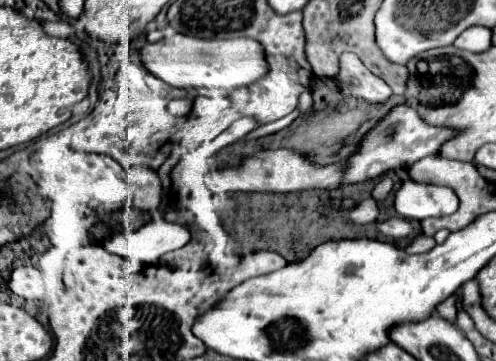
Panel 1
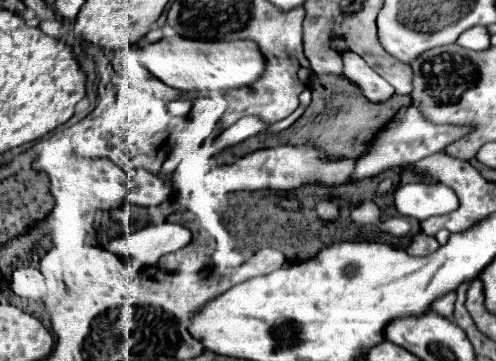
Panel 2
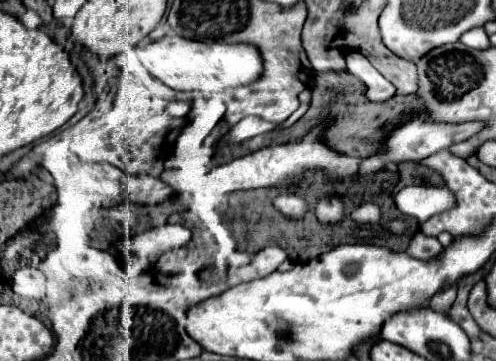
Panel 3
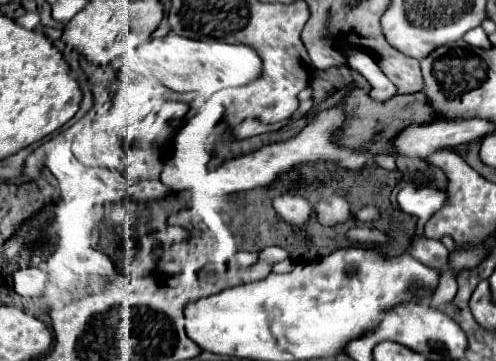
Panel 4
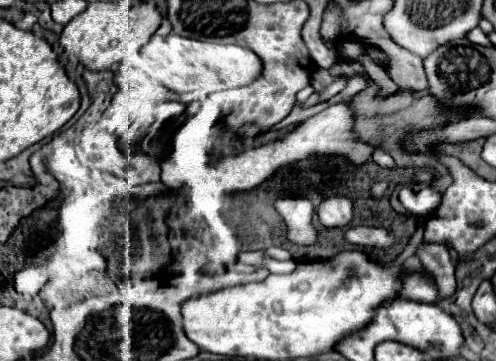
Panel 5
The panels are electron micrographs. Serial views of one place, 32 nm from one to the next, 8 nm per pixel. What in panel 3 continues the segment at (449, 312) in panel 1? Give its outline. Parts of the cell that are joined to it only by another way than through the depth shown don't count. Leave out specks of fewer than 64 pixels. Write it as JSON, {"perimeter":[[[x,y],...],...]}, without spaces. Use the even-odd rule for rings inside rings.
{"perimeter":[[[452,286],[452,288],[444,290],[442,294],[438,294],[436,298],[432,298],[432,300],[430,300],[430,308],[432,308],[432,310],[438,310],[438,312],[442,312],[442,314],[448,314],[448,308],[452,306],[454,300],[456,300],[456,288]]]}

